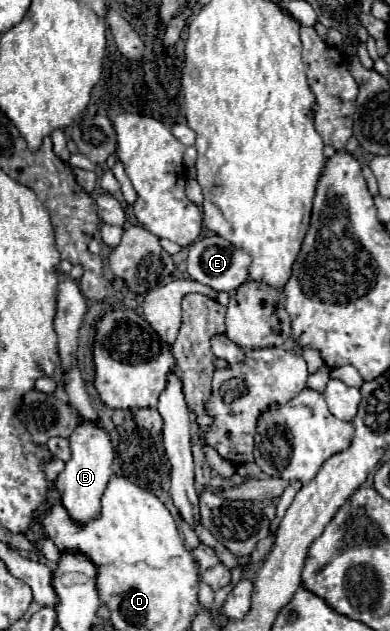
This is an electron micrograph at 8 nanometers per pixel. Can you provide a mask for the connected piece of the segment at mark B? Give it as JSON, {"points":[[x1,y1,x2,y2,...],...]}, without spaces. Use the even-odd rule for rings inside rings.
{"points":[[83,420,79,428,75,428,69,442,71,442,71,460,65,464,65,470,59,474,57,488,61,492,61,504,65,506,73,522,85,524,101,516,101,496,113,474,111,464,113,464,115,452,111,448,111,440,107,432,103,428,93,426,87,420]]}

